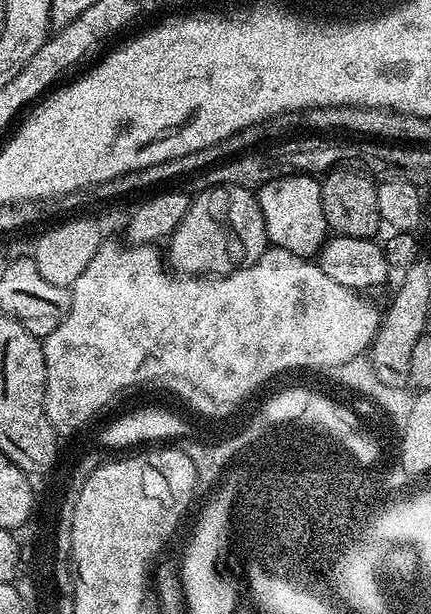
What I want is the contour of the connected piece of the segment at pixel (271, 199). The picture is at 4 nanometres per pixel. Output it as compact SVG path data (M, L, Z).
M288 173L282 179L270 177L256 192L257 203L261 206L263 221L265 222L265 238L272 246L282 247L296 255L313 257L320 252L324 245L329 226L323 213L321 200L321 179L312 174Z

